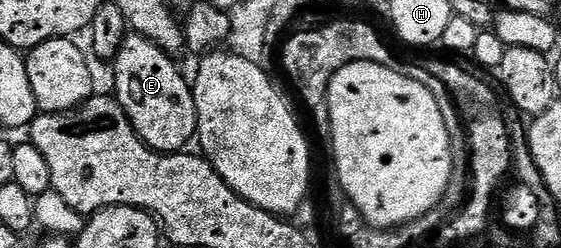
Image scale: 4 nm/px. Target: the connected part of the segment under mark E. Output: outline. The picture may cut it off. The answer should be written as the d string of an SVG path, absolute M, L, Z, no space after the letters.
M130 32L119 47L117 60L112 62L113 85L117 88L115 100L123 107L134 131L143 139L148 149L162 155L180 153L185 145L197 136L197 112L192 84L181 74L174 58L151 39Z

